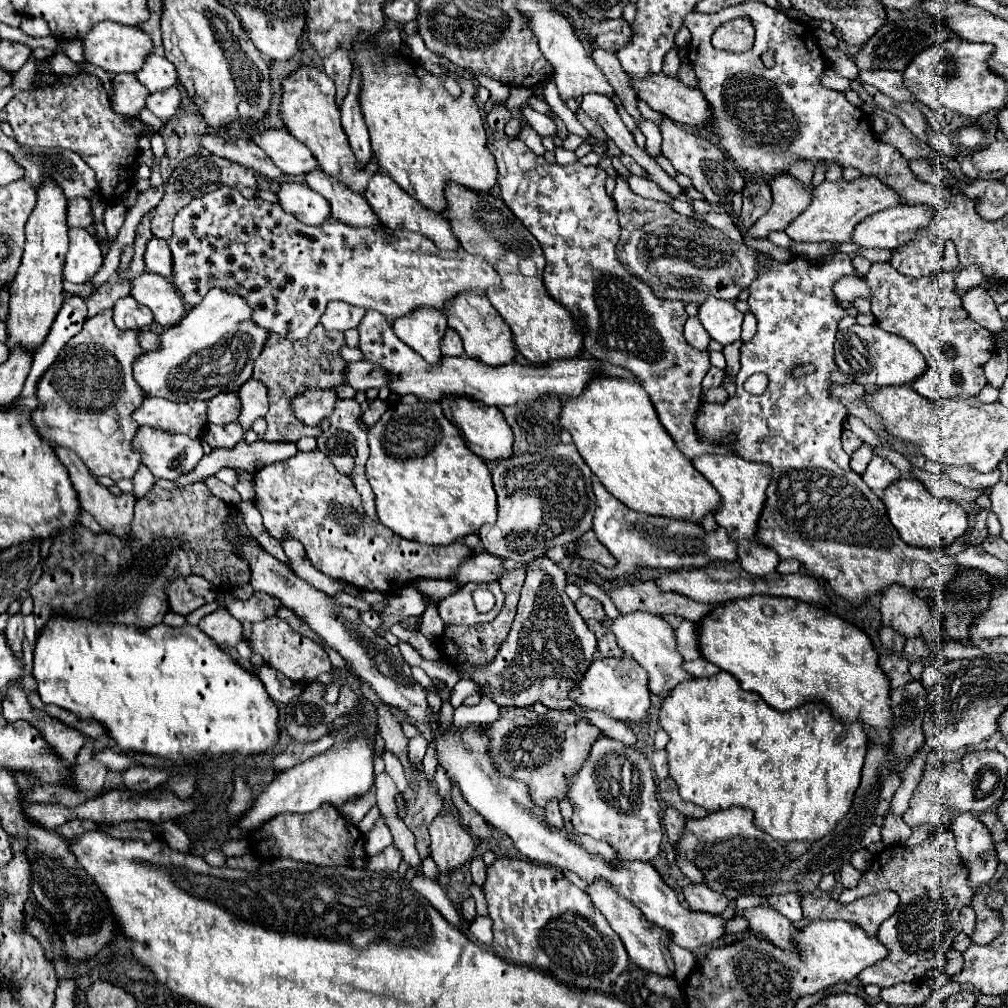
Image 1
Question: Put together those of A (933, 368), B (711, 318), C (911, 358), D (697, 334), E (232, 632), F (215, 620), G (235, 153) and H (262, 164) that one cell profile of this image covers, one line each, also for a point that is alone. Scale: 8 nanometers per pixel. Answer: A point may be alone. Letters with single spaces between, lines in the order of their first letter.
A
B
C
D
E F
G H

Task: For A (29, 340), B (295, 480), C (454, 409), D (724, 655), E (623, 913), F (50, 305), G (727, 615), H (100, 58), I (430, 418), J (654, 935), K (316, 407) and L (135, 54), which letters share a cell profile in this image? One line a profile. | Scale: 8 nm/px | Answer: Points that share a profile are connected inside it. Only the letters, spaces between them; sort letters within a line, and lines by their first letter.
A F
B
C
D G
E J
H L
I
K

